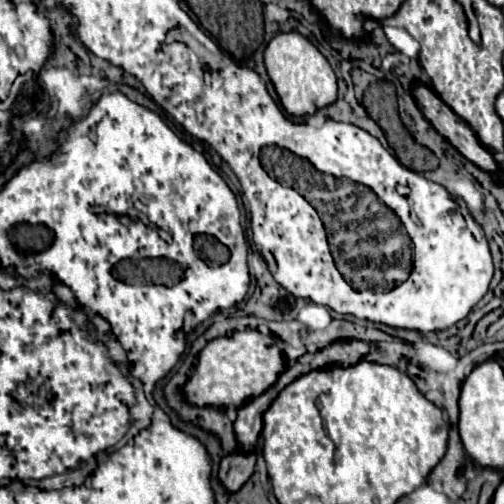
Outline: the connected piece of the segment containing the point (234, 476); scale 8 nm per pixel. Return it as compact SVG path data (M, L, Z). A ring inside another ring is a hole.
M234 452L230 456L224 456L218 470L218 480L228 492L238 492L242 484L252 476L256 464L256 454L244 454Z

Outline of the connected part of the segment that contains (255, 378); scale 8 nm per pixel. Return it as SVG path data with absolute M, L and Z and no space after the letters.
M258 330L234 332L232 336L222 336L210 340L198 354L198 364L192 376L182 386L182 394L188 404L194 406L242 406L252 398L266 392L284 370L284 360L280 348L274 344L272 336L260 334Z

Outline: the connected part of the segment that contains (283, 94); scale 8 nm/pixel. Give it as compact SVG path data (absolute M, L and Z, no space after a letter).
M298 32L278 34L276 38L272 38L264 52L264 62L280 104L290 116L314 114L316 110L334 104L334 100L338 98L336 74L330 68L328 60Z

